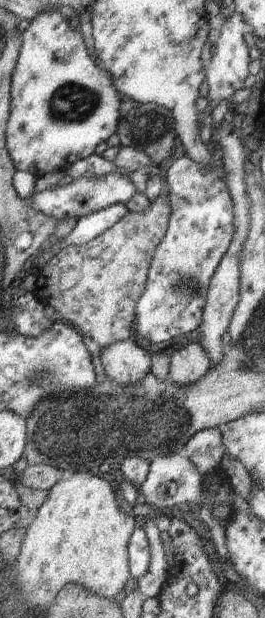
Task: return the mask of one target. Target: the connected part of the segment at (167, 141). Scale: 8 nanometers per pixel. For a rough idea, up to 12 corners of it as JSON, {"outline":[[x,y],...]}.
{"outline":[[121,96],[117,133],[153,167],[176,146],[172,111]]}

